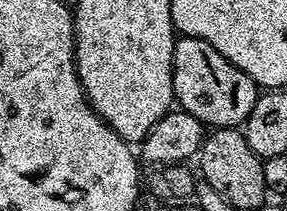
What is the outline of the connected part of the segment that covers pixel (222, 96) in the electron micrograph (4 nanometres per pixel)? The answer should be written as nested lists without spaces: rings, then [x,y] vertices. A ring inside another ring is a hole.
[[[177,37],[172,57],[174,98],[179,109],[194,116],[208,128],[236,128],[247,122],[258,97],[258,87],[242,68],[234,68],[222,52],[210,48],[206,40]]]

